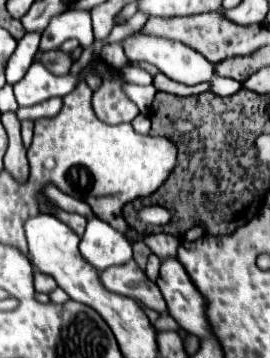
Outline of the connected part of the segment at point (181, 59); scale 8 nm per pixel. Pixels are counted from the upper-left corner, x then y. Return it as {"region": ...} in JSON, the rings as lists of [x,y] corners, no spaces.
{"region":[[[140,32],[128,36],[124,40],[124,52],[128,56],[130,62],[148,62],[152,66],[156,66],[162,74],[166,74],[170,80],[182,82],[186,86],[194,86],[194,84],[202,84],[202,82],[210,82],[216,74],[216,68],[212,62],[208,62],[200,52],[178,44],[174,40],[166,40],[166,38],[156,38],[156,36],[140,36]]]}

